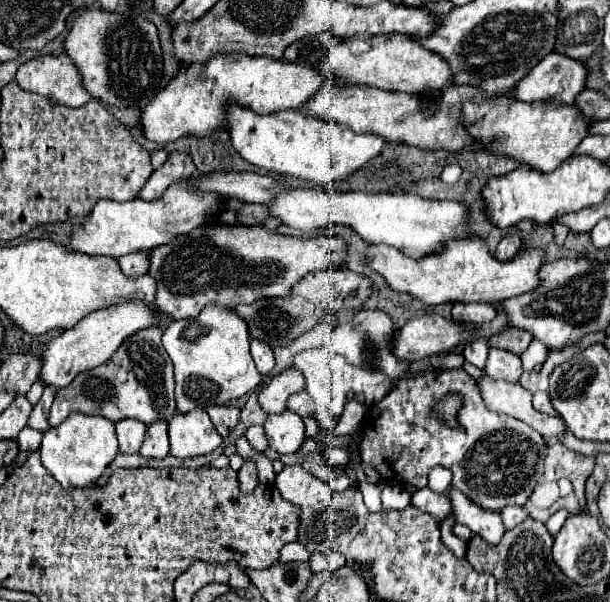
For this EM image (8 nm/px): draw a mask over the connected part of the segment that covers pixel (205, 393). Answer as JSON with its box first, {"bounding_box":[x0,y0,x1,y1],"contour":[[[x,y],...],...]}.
{"bounding_box":[163,305,263,413],"contour":[[[207,305],[197,317],[171,321],[163,331],[163,347],[173,361],[179,413],[227,403],[243,397],[247,391],[255,391],[263,383],[263,377],[255,369],[255,363],[249,355],[247,323],[233,309]]]}

